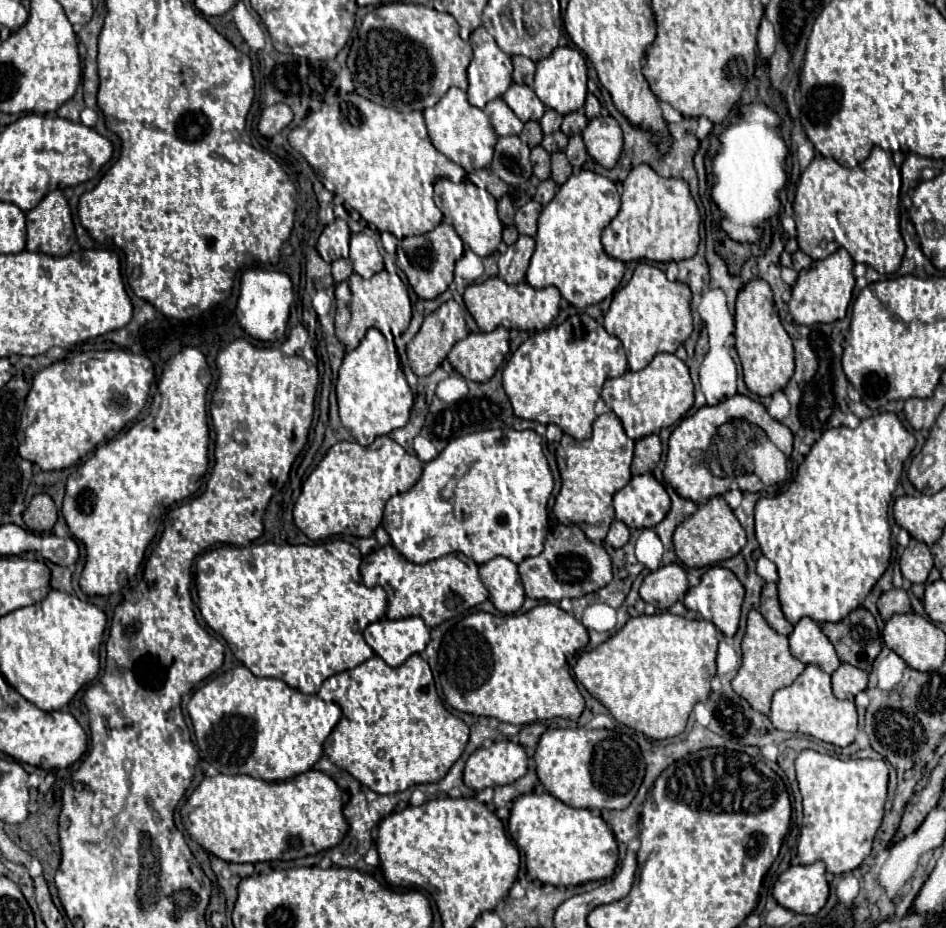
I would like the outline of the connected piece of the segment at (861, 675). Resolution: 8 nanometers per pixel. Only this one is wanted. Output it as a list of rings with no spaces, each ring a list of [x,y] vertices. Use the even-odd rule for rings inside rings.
[[[840,664],[838,670],[832,674],[832,690],[836,698],[854,700],[858,692],[866,690],[866,684],[868,684],[868,672],[856,666]]]

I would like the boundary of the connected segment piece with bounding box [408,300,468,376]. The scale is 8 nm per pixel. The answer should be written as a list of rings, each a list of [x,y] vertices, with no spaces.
[[[454,300],[444,302],[440,308],[436,308],[430,316],[424,318],[424,322],[420,326],[420,332],[408,344],[408,360],[410,360],[412,372],[416,376],[430,376],[442,364],[442,360],[448,356],[452,346],[466,336],[468,336],[468,330],[466,330],[462,308]]]

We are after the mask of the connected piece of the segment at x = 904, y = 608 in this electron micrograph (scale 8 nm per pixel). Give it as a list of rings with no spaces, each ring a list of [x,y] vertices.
[[[892,588],[892,590],[884,592],[878,600],[878,612],[884,620],[892,618],[894,614],[906,614],[910,610],[912,610],[910,598],[904,588]]]

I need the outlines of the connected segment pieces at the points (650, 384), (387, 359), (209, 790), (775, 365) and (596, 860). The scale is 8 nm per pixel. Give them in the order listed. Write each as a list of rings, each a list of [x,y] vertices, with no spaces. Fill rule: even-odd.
[[[656,354],[656,358],[638,372],[626,370],[618,378],[608,378],[602,386],[604,402],[618,414],[626,434],[632,440],[640,440],[650,434],[658,434],[660,428],[676,424],[694,404],[694,384],[688,366],[674,354]]]
[[[368,330],[360,346],[344,356],[338,372],[336,396],[342,426],[348,428],[354,440],[362,446],[370,446],[374,438],[390,434],[408,422],[414,394],[406,382],[404,372],[400,370],[398,353],[386,344],[386,338],[380,330]]]
[[[318,770],[282,782],[264,782],[242,774],[204,778],[182,806],[182,820],[194,842],[226,862],[294,860],[338,846],[348,832],[340,788]],[[276,814],[284,814],[284,822],[280,820],[284,826],[272,822]],[[260,830],[268,830],[268,834],[264,836]]]
[[[754,278],[744,284],[736,298],[734,320],[736,320],[734,348],[742,362],[744,382],[750,392],[758,396],[772,396],[776,390],[782,390],[788,384],[790,376],[794,374],[794,348],[790,336],[780,324],[778,312],[774,310],[772,290],[768,282]]]
[[[548,792],[520,796],[510,810],[508,832],[524,852],[528,874],[544,884],[572,886],[604,880],[618,866],[618,844],[602,816],[592,810],[572,808]]]

